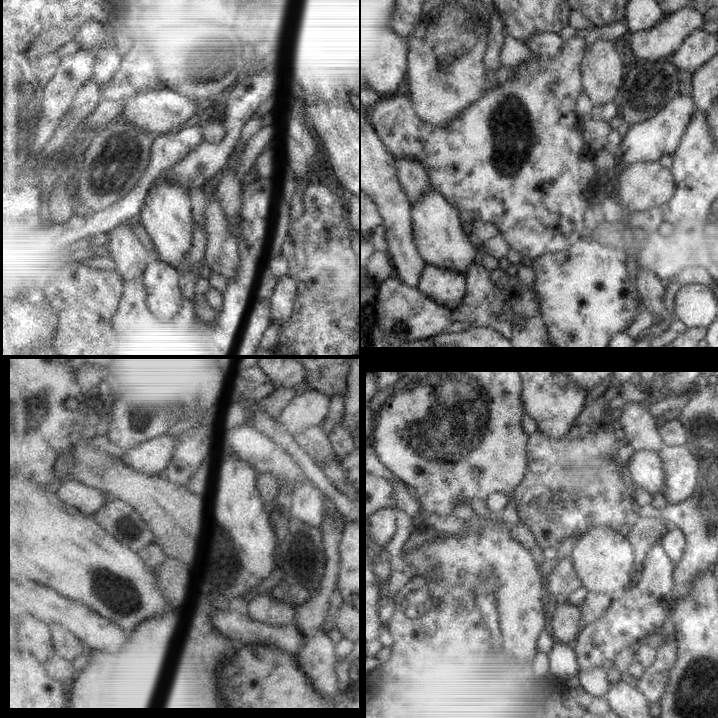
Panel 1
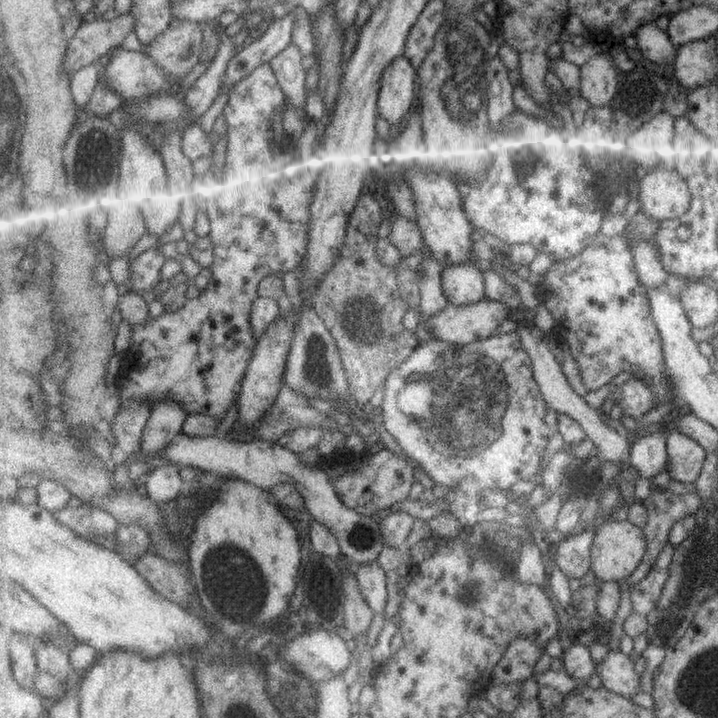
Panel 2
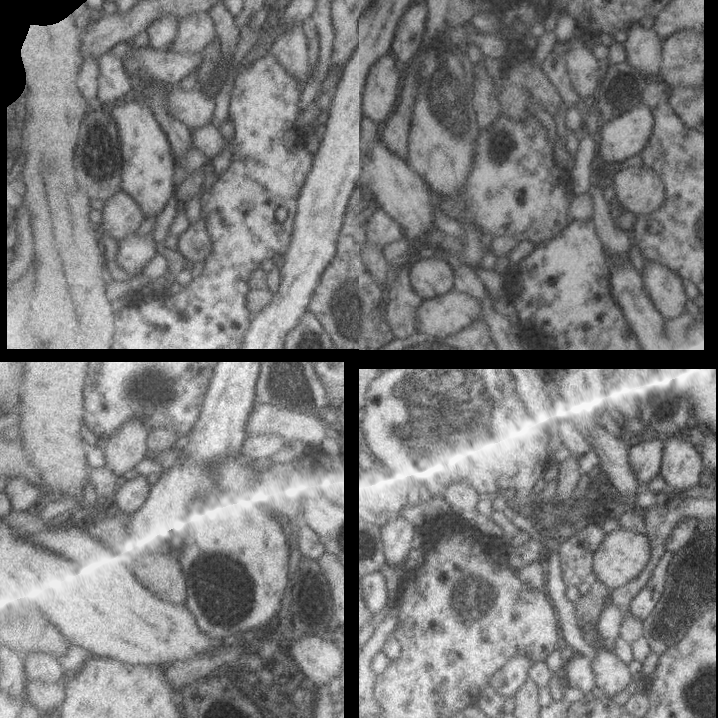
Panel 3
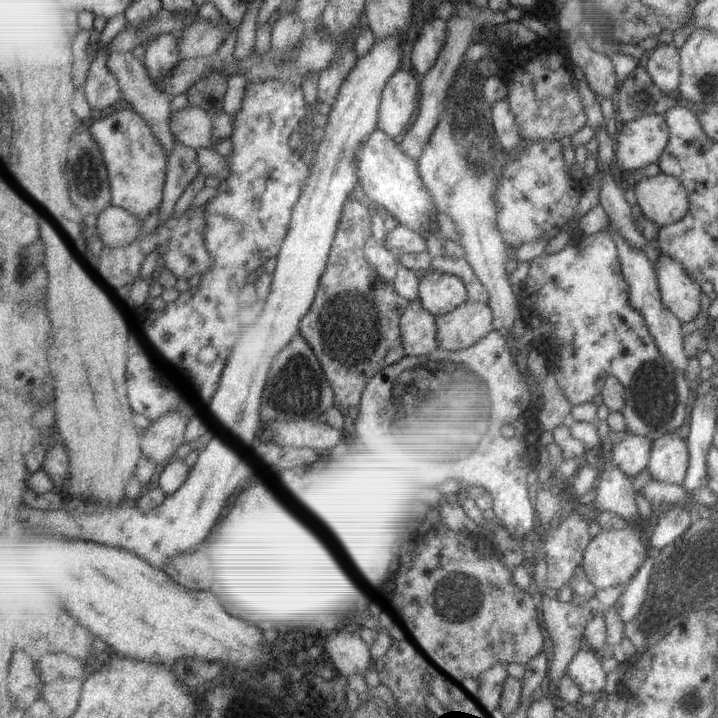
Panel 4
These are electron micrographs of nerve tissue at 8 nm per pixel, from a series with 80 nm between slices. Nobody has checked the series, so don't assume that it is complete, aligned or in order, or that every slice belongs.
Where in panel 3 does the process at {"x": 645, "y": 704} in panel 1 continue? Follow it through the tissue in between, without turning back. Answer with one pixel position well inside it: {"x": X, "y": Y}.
{"x": 612, "y": 674}

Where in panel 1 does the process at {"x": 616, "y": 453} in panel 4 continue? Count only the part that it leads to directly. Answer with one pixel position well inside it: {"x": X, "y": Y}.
{"x": 648, "y": 471}

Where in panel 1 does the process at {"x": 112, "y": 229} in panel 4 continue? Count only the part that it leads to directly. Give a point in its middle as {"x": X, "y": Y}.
{"x": 132, "y": 257}

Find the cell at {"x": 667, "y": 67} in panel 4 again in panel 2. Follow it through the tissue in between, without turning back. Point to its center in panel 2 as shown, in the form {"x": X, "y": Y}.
{"x": 652, "y": 43}

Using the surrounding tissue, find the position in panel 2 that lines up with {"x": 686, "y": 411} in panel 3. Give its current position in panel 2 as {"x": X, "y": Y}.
{"x": 688, "y": 404}

